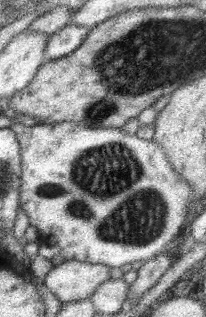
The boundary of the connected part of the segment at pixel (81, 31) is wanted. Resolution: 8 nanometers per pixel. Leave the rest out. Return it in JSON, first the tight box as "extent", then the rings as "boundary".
{"extent":[49,25,92,62],"boundary":[[[68,25],[50,38],[49,59],[57,62],[74,54],[88,40],[92,30],[85,26]]]}

